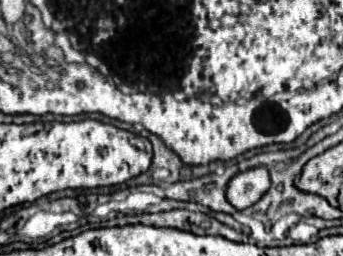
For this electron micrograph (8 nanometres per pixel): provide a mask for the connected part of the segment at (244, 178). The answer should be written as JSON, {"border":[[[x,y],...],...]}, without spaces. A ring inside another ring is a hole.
{"border":[[[256,167],[256,169],[248,169],[246,173],[238,173],[236,177],[232,177],[226,189],[226,197],[236,209],[242,211],[254,205],[268,189],[270,189],[268,169]]]}

